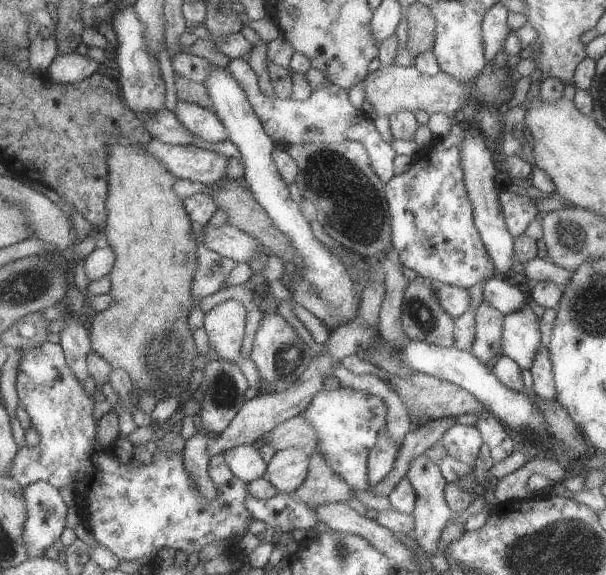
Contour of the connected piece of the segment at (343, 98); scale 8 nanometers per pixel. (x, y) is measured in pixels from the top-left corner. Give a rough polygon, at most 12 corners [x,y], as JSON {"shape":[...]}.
{"shape":[[245,59],[226,66],[283,147],[361,142],[388,184],[395,149],[333,82],[267,98]]}

